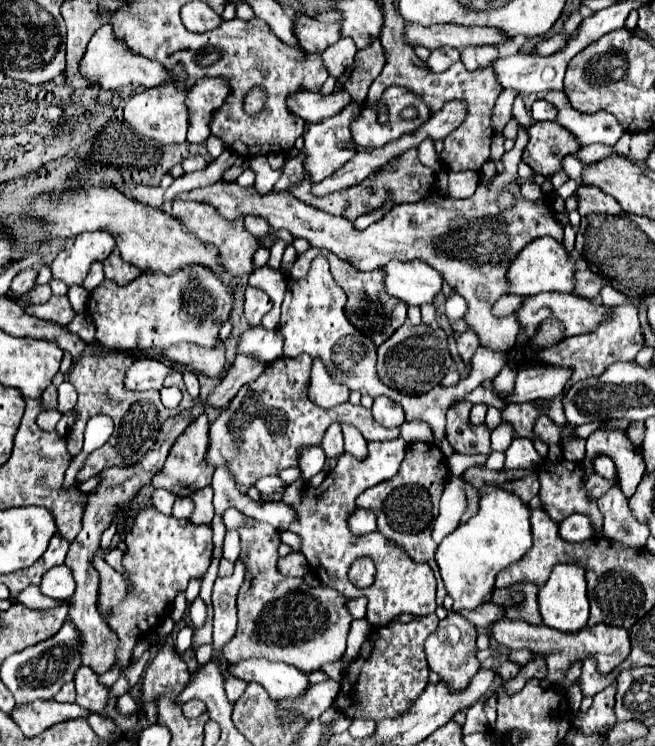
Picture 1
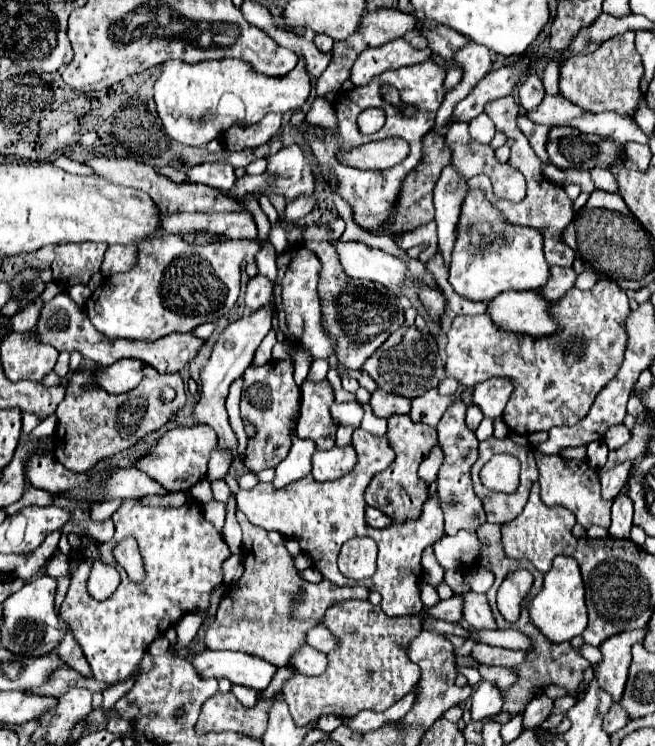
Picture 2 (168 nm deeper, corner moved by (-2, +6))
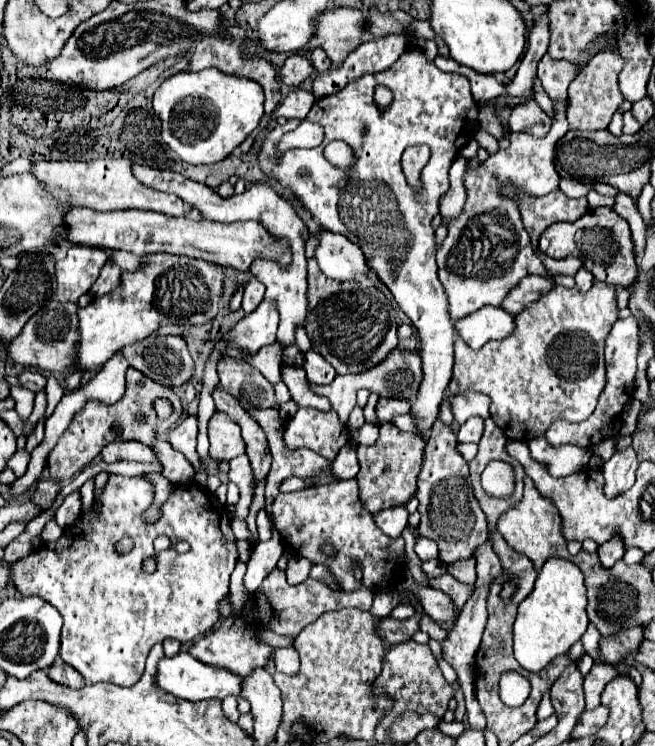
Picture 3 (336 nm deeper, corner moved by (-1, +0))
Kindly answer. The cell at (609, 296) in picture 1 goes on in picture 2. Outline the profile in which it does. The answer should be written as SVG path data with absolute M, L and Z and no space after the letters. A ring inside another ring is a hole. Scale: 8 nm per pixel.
M592 270L583 271L578 275L575 287L580 290L589 290L591 289L599 280L599 276Z

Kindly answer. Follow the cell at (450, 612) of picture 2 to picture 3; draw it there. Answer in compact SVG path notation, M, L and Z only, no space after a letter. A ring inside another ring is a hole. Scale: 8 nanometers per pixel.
M418 614L404 620L404 622L398 622L398 620L390 620L390 616L384 616L380 618L378 622L378 636L382 636L384 642L388 644L398 644L398 642L406 642L412 638L412 634L418 630Z

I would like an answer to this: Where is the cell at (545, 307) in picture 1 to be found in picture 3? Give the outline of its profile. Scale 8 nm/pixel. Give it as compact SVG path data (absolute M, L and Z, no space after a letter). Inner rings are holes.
M486 306L478 312L454 322L456 334L472 348L478 350L490 340L502 340L514 330L514 316L498 306Z

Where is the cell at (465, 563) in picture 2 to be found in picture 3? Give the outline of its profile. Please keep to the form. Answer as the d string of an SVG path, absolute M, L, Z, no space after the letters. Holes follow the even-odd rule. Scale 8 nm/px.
M422 536L416 538L414 552L418 554L420 560L432 560L432 558L438 558L438 548L436 548L434 540L428 540L428 538L422 538Z

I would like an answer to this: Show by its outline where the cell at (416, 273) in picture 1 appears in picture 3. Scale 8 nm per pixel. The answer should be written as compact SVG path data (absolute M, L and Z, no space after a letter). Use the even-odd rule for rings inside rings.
M320 230L316 234L318 246L314 250L314 258L318 260L320 270L334 280L354 280L368 272L366 258L356 244L342 234L332 234L328 230Z

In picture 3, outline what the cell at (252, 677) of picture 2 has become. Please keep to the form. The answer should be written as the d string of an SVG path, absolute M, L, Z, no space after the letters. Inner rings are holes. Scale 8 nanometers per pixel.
M178 652L172 658L162 658L158 662L158 672L154 676L154 682L158 684L158 688L162 688L164 692L174 694L176 698L184 698L184 700L212 700L212 698L226 698L226 696L238 696L240 692L240 676L234 676L228 670L222 668L214 668L208 664L198 662L196 658L192 658L188 652Z

